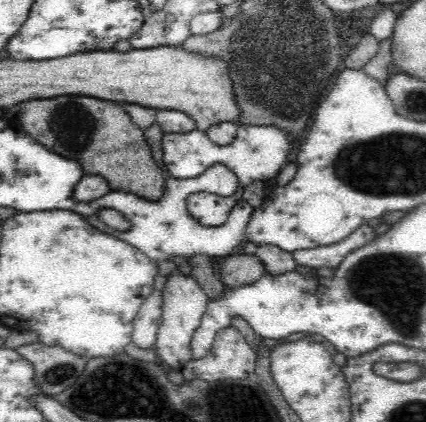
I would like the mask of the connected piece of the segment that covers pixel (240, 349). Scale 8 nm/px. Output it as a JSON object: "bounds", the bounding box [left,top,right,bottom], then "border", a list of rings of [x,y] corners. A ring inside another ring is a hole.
{"bounds":[182,327,256,381],"border":[[[234,327],[218,331],[212,351],[196,363],[184,365],[182,375],[186,381],[226,381],[226,379],[250,379],[254,377],[256,353],[244,341],[242,333]]]}

